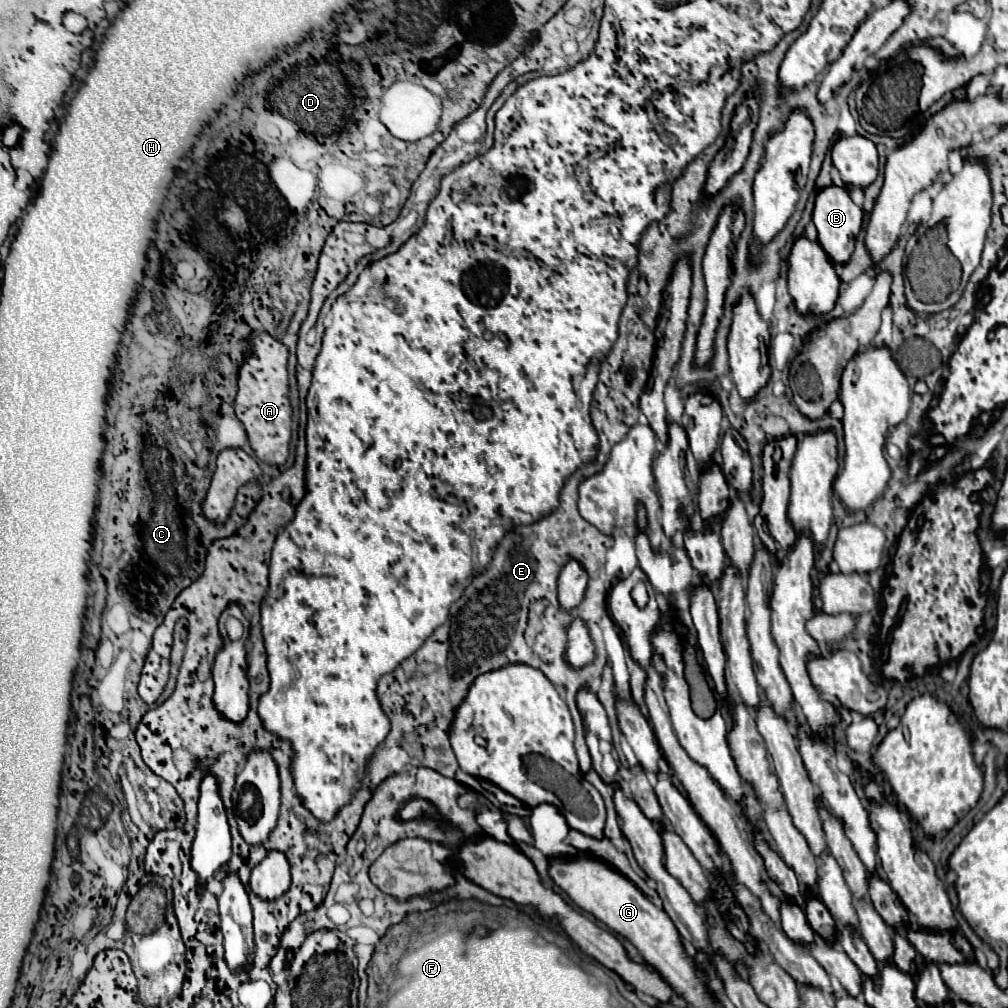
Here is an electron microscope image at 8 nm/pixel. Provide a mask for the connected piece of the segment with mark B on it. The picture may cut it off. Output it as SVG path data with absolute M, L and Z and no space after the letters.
M830 185L818 193L814 213L812 213L812 221L814 221L816 231L818 231L818 243L824 249L824 253L830 257L832 263L842 263L842 265L848 263L848 259L854 251L856 235L862 229L862 217L864 217L864 213L858 205L854 205L848 189Z

